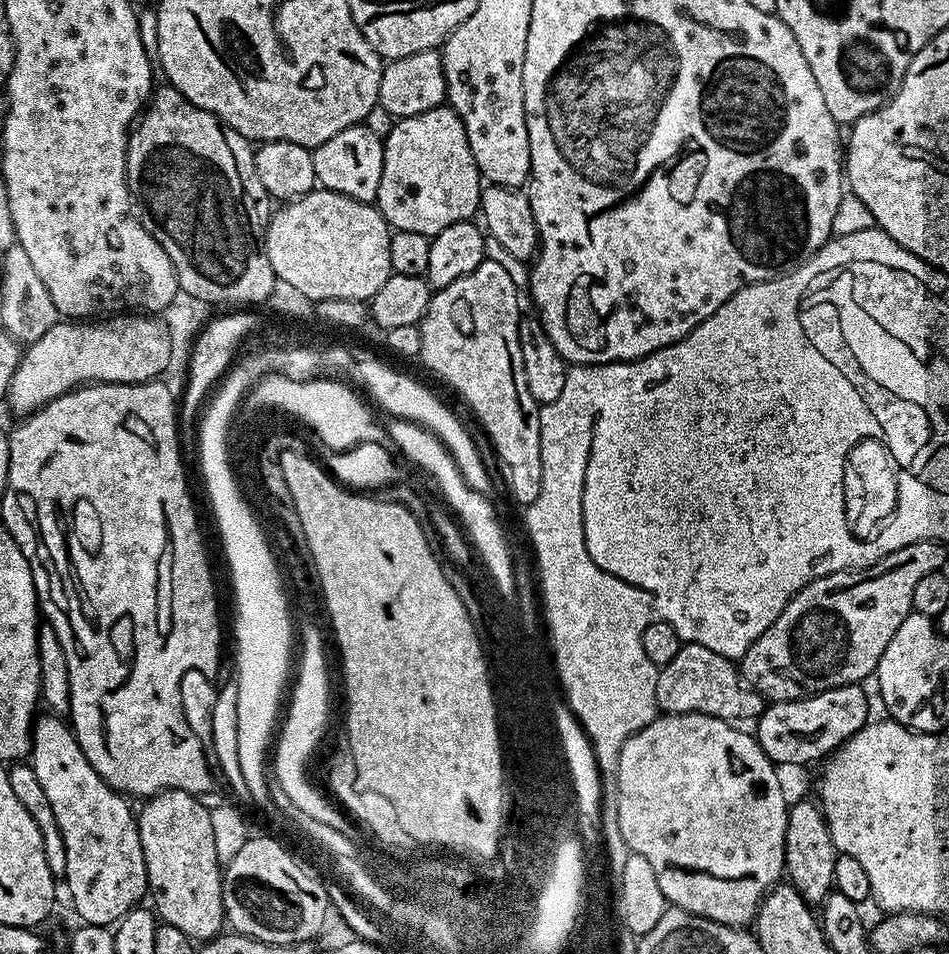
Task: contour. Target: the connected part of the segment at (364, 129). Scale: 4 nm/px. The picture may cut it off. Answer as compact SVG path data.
M355 124L342 134L334 134L330 142L311 149L314 158L314 174L317 185L325 192L337 192L346 198L354 198L363 204L372 204L382 182L384 165L384 142L364 124Z

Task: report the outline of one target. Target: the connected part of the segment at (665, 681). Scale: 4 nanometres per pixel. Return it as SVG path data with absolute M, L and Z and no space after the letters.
M684 642L671 662L656 673L656 706L669 716L697 712L729 722L752 722L762 715L766 701L744 683L733 661L722 654L714 654L714 650L706 650L706 646Z

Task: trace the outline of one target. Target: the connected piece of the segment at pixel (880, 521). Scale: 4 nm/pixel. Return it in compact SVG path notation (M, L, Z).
M859 439L853 445L845 449L842 456L842 484L848 488L850 502L846 500L846 532L854 544L872 544L872 540L879 540L880 536L888 530L889 525L897 518L900 510L899 487L897 478L898 466L895 461L895 453L891 446L886 446L880 439Z

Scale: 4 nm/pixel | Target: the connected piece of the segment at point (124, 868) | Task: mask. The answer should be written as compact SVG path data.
M37 715L32 725L32 750L30 753L30 763L34 774L38 774L38 782L42 786L42 790L46 790L46 798L50 801L50 810L54 810L54 818L58 822L58 830L62 834L62 842L66 846L66 870L63 879L68 880L68 892L72 895L72 904L76 907L79 918L86 924L103 924L105 926L115 925L124 917L131 908L137 907L141 903L140 900L145 899L148 892L148 875L146 874L146 862L142 854L142 842L140 841L140 831L136 825L137 817L134 815L134 808L127 804L129 801L125 799L121 793L115 792L109 781L103 780L96 773L94 766L90 766L90 762L86 758L86 754L82 754L82 746L78 746L76 735L72 733L69 721L67 719L59 720L56 716Z

